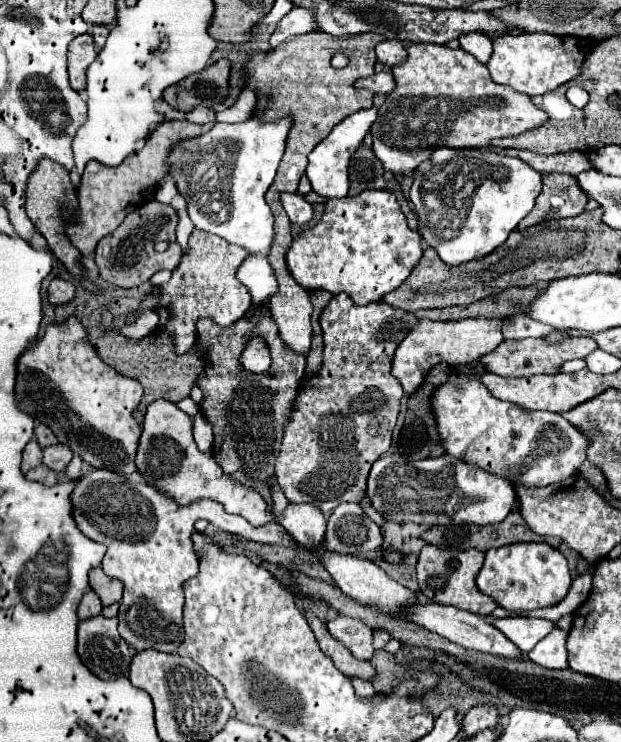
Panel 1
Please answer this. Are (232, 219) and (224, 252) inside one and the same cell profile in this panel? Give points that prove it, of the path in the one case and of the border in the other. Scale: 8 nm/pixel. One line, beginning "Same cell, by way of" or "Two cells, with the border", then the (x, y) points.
Two cells, with the border (194, 229), (219, 235), (225, 241), (248, 251), (247, 258), (240, 262), (239, 268), (236, 268), (237, 281), (245, 286)

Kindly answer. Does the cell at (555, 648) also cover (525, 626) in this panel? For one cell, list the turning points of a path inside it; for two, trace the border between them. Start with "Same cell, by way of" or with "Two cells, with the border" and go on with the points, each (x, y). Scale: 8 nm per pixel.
Two cells, with the border (528, 655), (535, 648), (535, 645), (539, 644), (539, 641), (542, 641), (545, 637), (547, 637), (547, 635), (550, 635), (551, 631), (558, 629)

